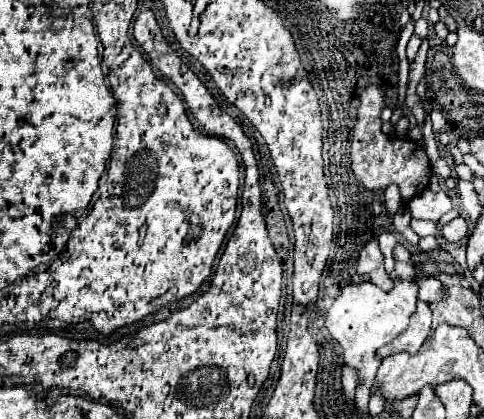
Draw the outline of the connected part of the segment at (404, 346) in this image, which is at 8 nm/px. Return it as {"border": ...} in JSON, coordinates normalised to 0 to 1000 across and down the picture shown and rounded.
{"border":[[[866,718],[857,747],[845,761],[845,780],[833,790],[833,800],[820,800],[808,819],[787,828],[783,847],[804,852],[824,838],[841,838],[847,847],[860,847],[888,795],[893,752],[886,723]]]}

